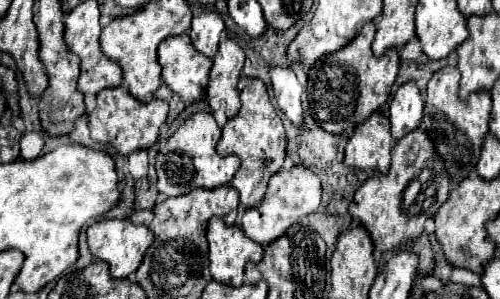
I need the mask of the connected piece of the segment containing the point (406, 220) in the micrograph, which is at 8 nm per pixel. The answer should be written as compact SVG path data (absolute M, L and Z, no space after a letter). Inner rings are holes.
M412 131L402 139L402 143L396 143L392 151L392 165L386 175L374 175L370 177L354 195L354 201L350 203L348 211L356 223L360 223L372 237L376 251L386 253L390 249L398 249L400 245L414 241L422 235L424 221L434 217L434 213L440 209L440 205L446 201L450 191L450 181L446 175L446 169L442 167L442 161L438 159L438 153L434 151L434 145L430 143L428 135L422 131ZM412 183L420 183L418 195L410 201L404 199L406 189Z

